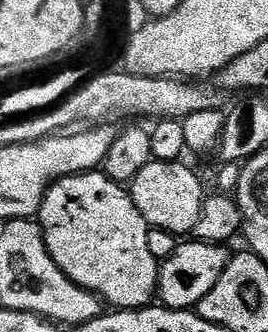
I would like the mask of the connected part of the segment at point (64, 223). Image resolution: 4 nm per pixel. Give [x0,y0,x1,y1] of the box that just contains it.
[36,171,160,310]

